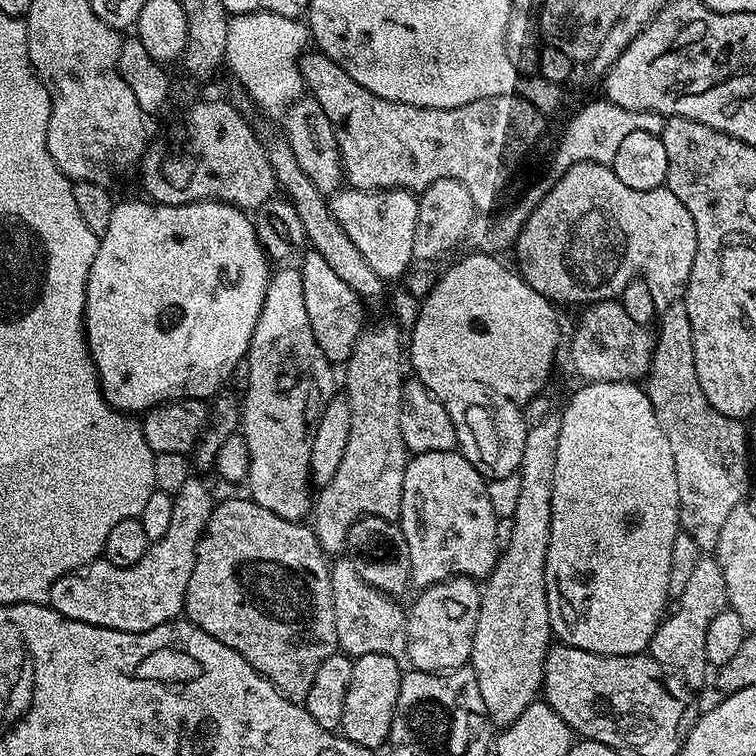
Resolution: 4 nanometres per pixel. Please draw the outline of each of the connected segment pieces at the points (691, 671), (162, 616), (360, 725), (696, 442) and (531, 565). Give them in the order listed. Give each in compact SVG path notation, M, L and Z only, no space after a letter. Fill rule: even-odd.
M701 558L698 566L694 566L690 579L686 581L686 590L682 590L675 604L652 635L650 655L664 665L665 669L677 668L680 671L679 679L689 688L699 690L704 679L707 676L709 679L710 676L710 665L706 656L706 630L714 616L728 608L726 580L722 578L722 570L716 559Z
M199 478L188 480L182 490L174 497L174 515L170 518L170 526L162 538L149 543L146 554L134 562L134 566L119 568L106 559L93 560L87 568L78 568L75 572L67 572L54 586L50 586L47 598L48 607L70 618L74 622L86 622L90 626L102 626L110 630L123 632L149 632L154 626L171 624L184 611L184 595L190 582L190 574L194 570L196 547L204 536L206 526L210 522L210 514L214 507L212 492Z
M388 652L378 654L362 654L352 661L354 674L350 674L350 690L346 690L346 710L342 710L342 722L339 731L350 742L354 742L363 748L379 750L388 744L388 735L394 722L396 703L398 702L398 690L400 689L400 678L402 667L398 661Z
M677 302L663 309L658 316L659 324L646 391L650 406L654 406L654 418L658 418L658 426L662 426L662 434L666 434L670 451L674 453L681 529L698 542L701 550L712 550L726 518L730 518L730 510L749 495L749 433L741 421L718 414L706 402L694 370L694 333L684 303Z
M547 414L542 418L542 422L531 425L526 434L526 450L522 450L522 462L518 469L518 475L522 482L522 490L518 494L518 506L514 510L514 535L510 538L510 546L506 546L496 557L496 565L492 572L483 581L482 591L480 593L480 613L478 622L474 626L474 642L472 643L472 659L470 667L478 678L478 690L482 694L482 702L486 702L486 714L489 721L497 729L507 728L541 695L544 682L544 659L548 653L550 645L553 643L552 627L550 626L550 614L548 613L548 599L546 598L546 550L550 542L550 506L552 505L552 483L554 482L554 462L556 461L556 451L558 450L558 434L560 433L560 418L556 414Z

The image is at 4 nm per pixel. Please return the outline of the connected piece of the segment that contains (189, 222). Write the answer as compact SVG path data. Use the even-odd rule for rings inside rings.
M144 198L139 199L140 200L128 200L125 204L117 203L110 214L110 226L106 226L106 230L99 233L100 245L98 246L98 254L94 254L94 266L90 266L90 274L86 282L86 306L84 307L84 335L88 342L88 352L91 354L92 361L96 367L96 377L100 380L100 389L104 391L104 401L106 401L111 408L115 408L117 412L123 412L125 414L143 414L150 408L169 402L179 402L181 400L207 401L209 398L215 397L217 393L223 389L220 387L231 378L232 371L234 371L239 364L241 367L242 361L245 359L248 343L252 341L254 326L258 322L258 314L262 314L262 306L266 298L268 278L270 275L270 261L264 252L264 247L258 242L258 234L256 233L256 225L253 217L249 215L245 209L236 208L233 204L224 204L221 200L195 200L189 204L158 204L149 202Z

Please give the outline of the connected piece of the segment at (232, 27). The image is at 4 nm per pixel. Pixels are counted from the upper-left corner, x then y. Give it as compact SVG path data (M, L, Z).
M251 12L245 16L232 16L226 30L226 54L224 55L227 67L232 67L236 80L248 91L248 96L268 116L283 117L288 107L295 100L299 100L305 91L306 85L300 73L300 57L306 51L310 33L307 23L299 19L291 20L282 14L273 12Z

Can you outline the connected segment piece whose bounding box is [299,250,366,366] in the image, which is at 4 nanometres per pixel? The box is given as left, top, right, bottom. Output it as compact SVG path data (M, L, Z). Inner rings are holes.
M315 250L305 251L304 254L304 264L301 263L299 269L302 274L302 292L306 294L306 314L310 318L310 330L314 330L318 346L322 346L322 354L326 354L333 365L343 365L351 358L354 346L366 327L365 305L361 296L346 282L342 282L338 274L334 274L330 262L326 262L322 254Z

